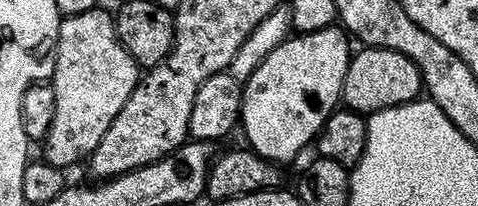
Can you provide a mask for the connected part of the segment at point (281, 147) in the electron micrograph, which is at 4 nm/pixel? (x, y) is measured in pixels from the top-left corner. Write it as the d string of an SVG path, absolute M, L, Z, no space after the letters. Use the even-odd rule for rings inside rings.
M331 25L324 29L307 31L288 37L244 80L242 87L242 110L240 131L246 134L249 150L254 151L271 165L286 163L294 159L306 146L317 140L324 121L339 106L342 98L344 77L348 73L348 65L352 54L351 40L341 26Z

